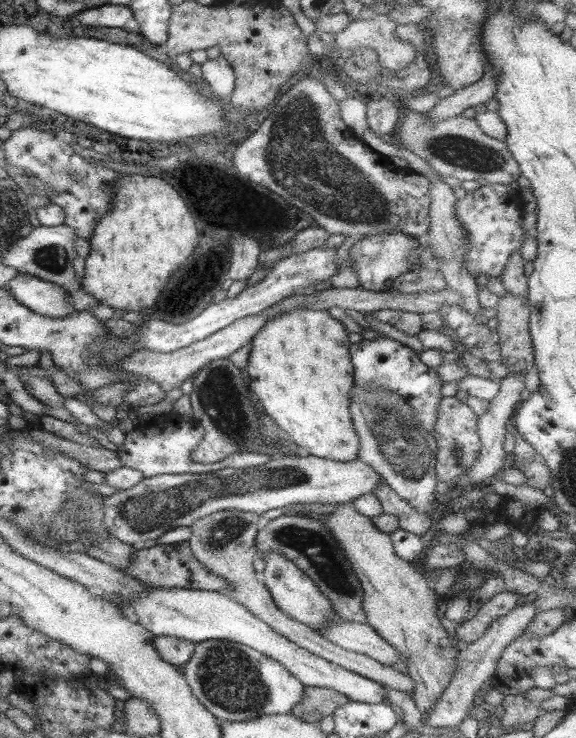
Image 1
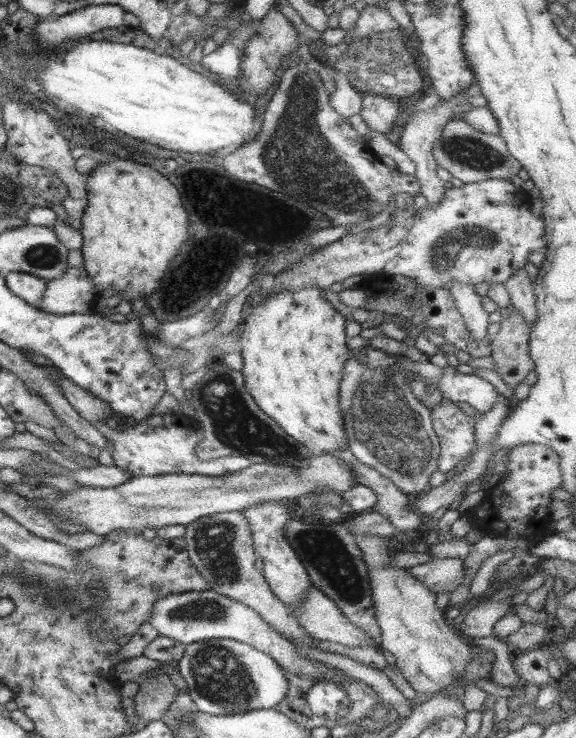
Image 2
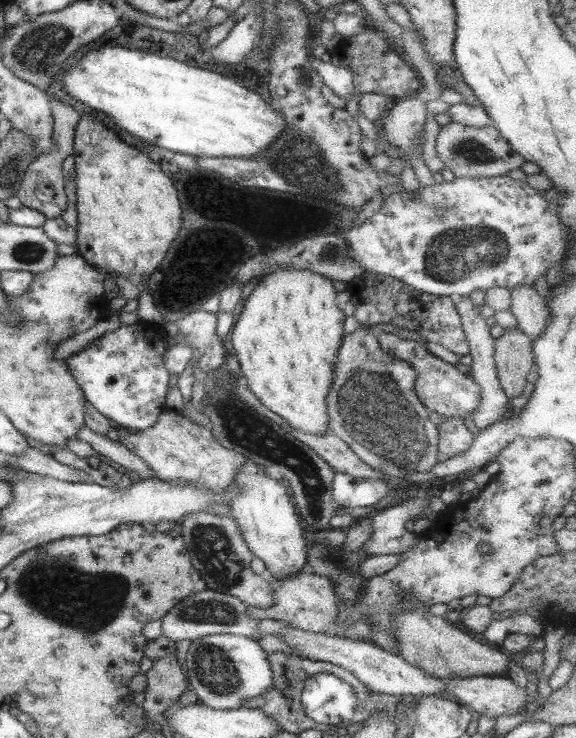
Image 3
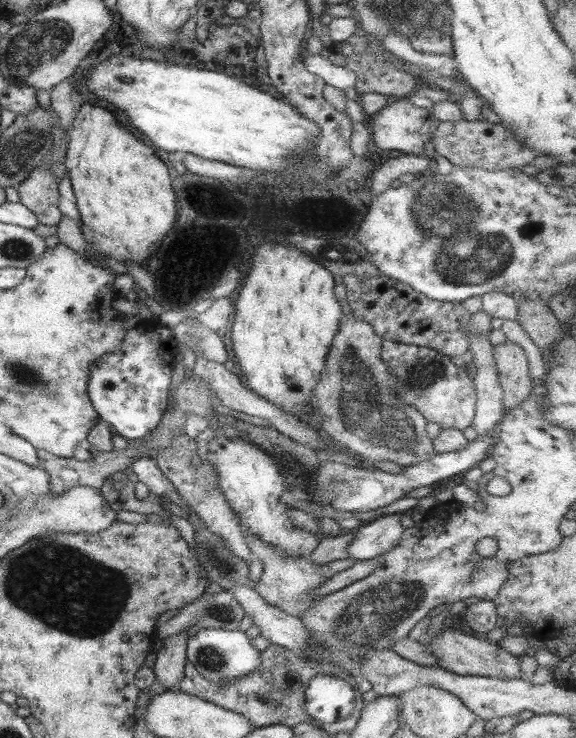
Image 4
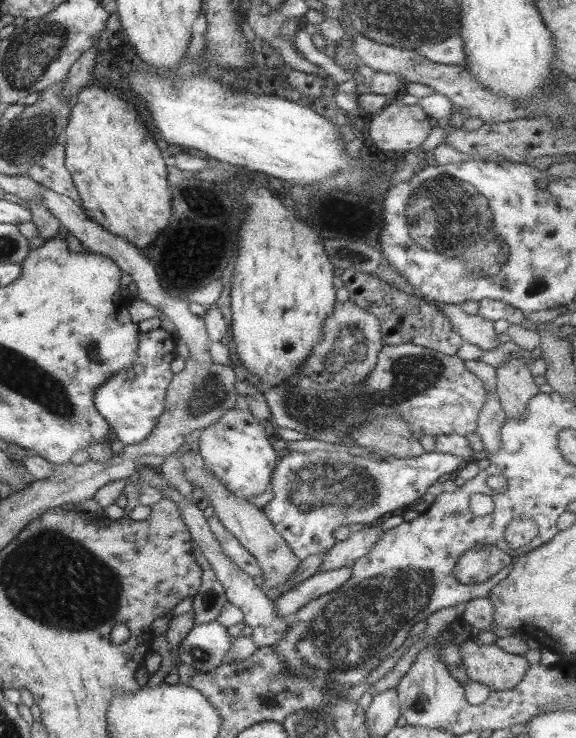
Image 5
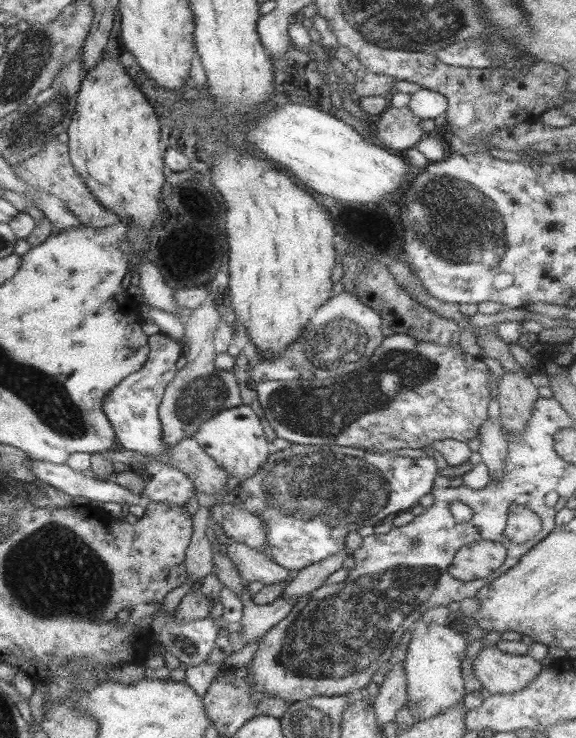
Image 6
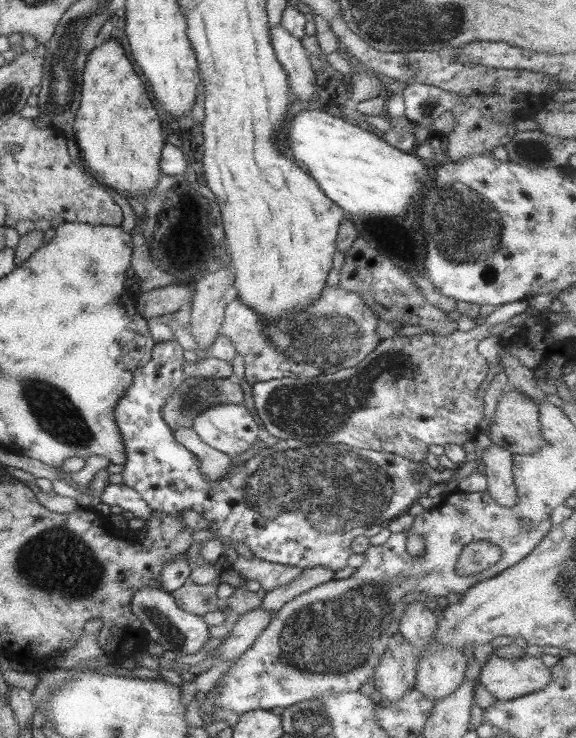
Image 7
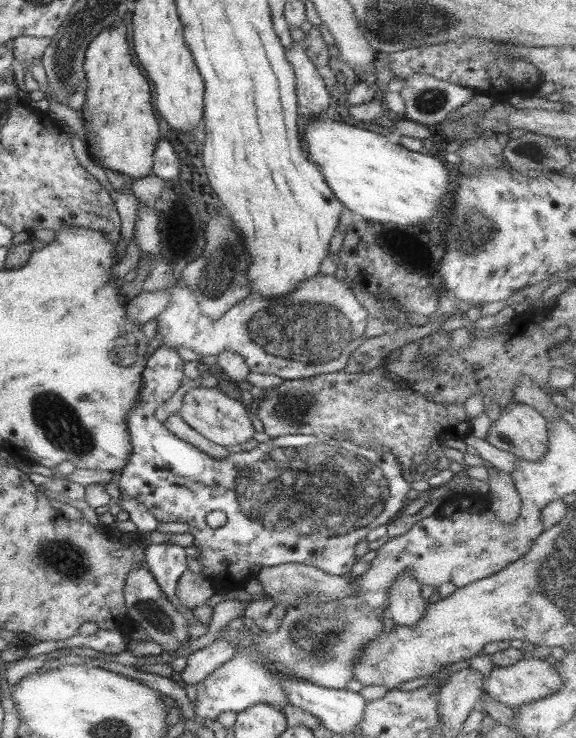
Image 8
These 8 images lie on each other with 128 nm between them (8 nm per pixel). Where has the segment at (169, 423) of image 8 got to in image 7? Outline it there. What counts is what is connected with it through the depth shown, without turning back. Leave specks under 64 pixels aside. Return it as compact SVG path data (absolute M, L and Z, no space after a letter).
M178 427L173 432L173 436L178 443L192 452L194 457L198 457L200 471L204 473L204 477L208 481L217 481L228 473L234 457L230 457L230 455L208 446L198 437L198 433L193 428Z

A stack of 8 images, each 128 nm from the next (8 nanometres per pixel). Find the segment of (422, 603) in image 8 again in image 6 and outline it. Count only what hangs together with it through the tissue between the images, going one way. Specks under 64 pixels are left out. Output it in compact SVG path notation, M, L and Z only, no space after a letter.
M422 617L416 620L411 631L412 639L403 663L408 684L408 698L405 704L418 722L422 722L446 713L450 707L456 706L456 703L463 703L466 693L460 662L467 646L464 636L455 630L438 624L425 624Z

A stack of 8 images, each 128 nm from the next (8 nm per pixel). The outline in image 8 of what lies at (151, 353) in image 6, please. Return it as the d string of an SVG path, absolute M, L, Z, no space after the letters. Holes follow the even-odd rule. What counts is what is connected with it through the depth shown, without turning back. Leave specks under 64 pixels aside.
M170 346L158 347L147 360L147 365L141 375L141 381L144 382L144 387L140 388L138 398L136 398L138 406L136 406L136 408L130 408L131 412L127 417L130 443L132 443L132 454L130 454L124 468L121 468L121 478L118 485L121 494L132 496L138 500L139 504L144 504L144 506L156 517L158 524L164 522L178 522L180 520L190 524L189 533L194 536L193 545L200 550L200 555L198 555L197 560L204 566L204 572L206 572L206 575L208 574L207 579L211 581L216 593L226 592L226 590L242 590L245 581L250 577L248 570L252 564L256 564L256 566L260 567L288 563L312 564L328 574L347 576L352 565L358 561L358 558L355 555L356 544L358 544L360 540L365 539L370 530L374 530L374 528L382 526L382 524L389 525L393 522L402 514L408 503L406 494L408 494L408 491L415 486L415 484L410 484L404 479L404 466L401 465L401 462L396 459L391 452L375 452L372 448L368 448L368 446L356 445L350 440L344 440L342 438L334 439L310 435L277 436L276 438L271 438L267 442L259 443L259 445L250 451L229 453L228 456L222 459L211 457L202 452L199 448L193 447L188 441L184 441L175 434L172 434L172 432L164 426L164 423L161 424L158 422L154 416L156 408L158 409L162 406L162 404L164 404L186 381L186 377L184 376L184 364L185 361L178 355L178 351L174 350L174 348L170 348ZM213 510L221 510L226 513L227 522L223 526L211 528L206 523L206 515Z

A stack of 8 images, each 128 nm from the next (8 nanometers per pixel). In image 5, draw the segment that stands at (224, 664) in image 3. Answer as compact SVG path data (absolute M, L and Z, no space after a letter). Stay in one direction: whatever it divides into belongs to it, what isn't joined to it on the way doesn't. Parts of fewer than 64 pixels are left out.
M218 622L196 624L180 642L179 660L200 673L208 673L220 667L235 638Z

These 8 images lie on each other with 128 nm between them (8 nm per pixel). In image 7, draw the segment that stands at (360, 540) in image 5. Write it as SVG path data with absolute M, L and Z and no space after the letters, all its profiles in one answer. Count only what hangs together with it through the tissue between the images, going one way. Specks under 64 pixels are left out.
M328 568L302 569L302 574L293 580L289 585L280 586L273 591L266 593L262 605L259 607L265 612L276 613L289 600L296 596L333 579L334 572Z

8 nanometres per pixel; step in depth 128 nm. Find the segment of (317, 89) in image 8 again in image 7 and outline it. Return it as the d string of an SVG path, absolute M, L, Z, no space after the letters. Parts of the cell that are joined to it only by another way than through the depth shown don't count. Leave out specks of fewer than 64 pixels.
M282 24L270 26L270 38L277 59L287 73L291 94L300 102L316 100L316 73L308 61L310 53L301 40L292 36Z

